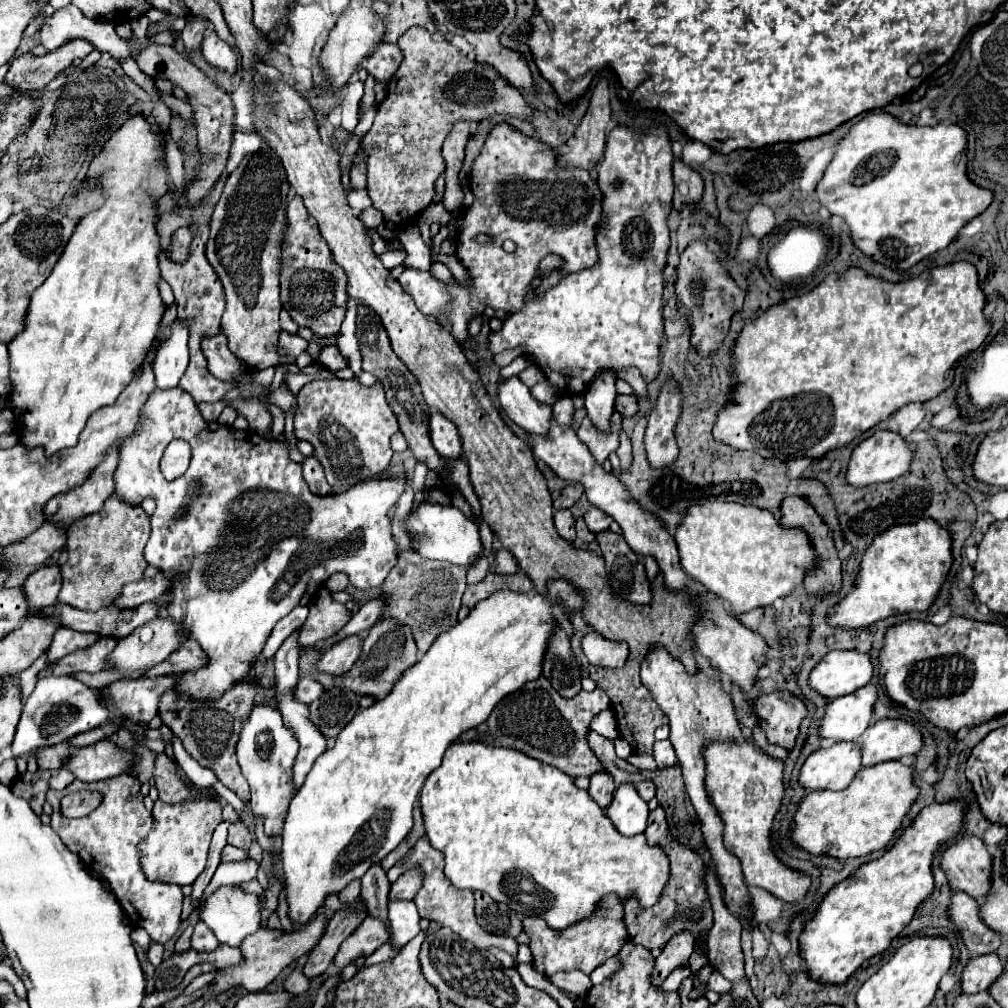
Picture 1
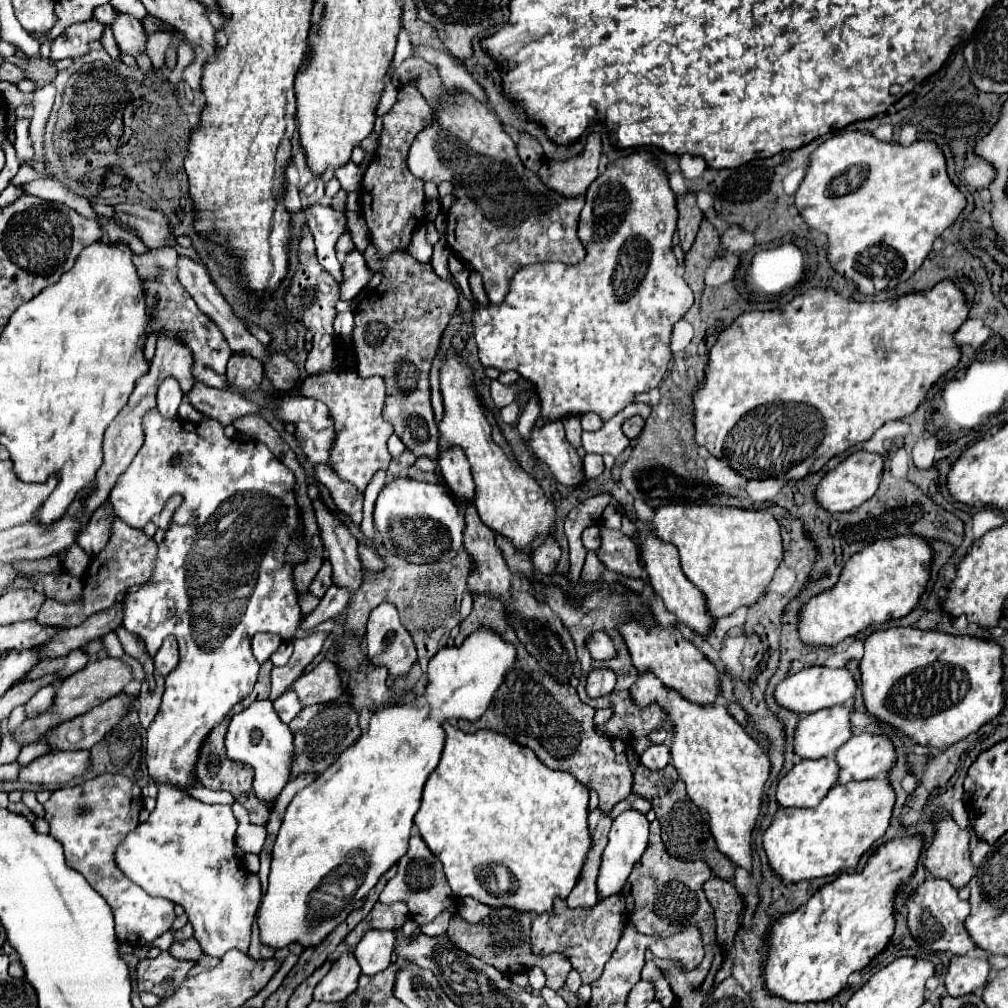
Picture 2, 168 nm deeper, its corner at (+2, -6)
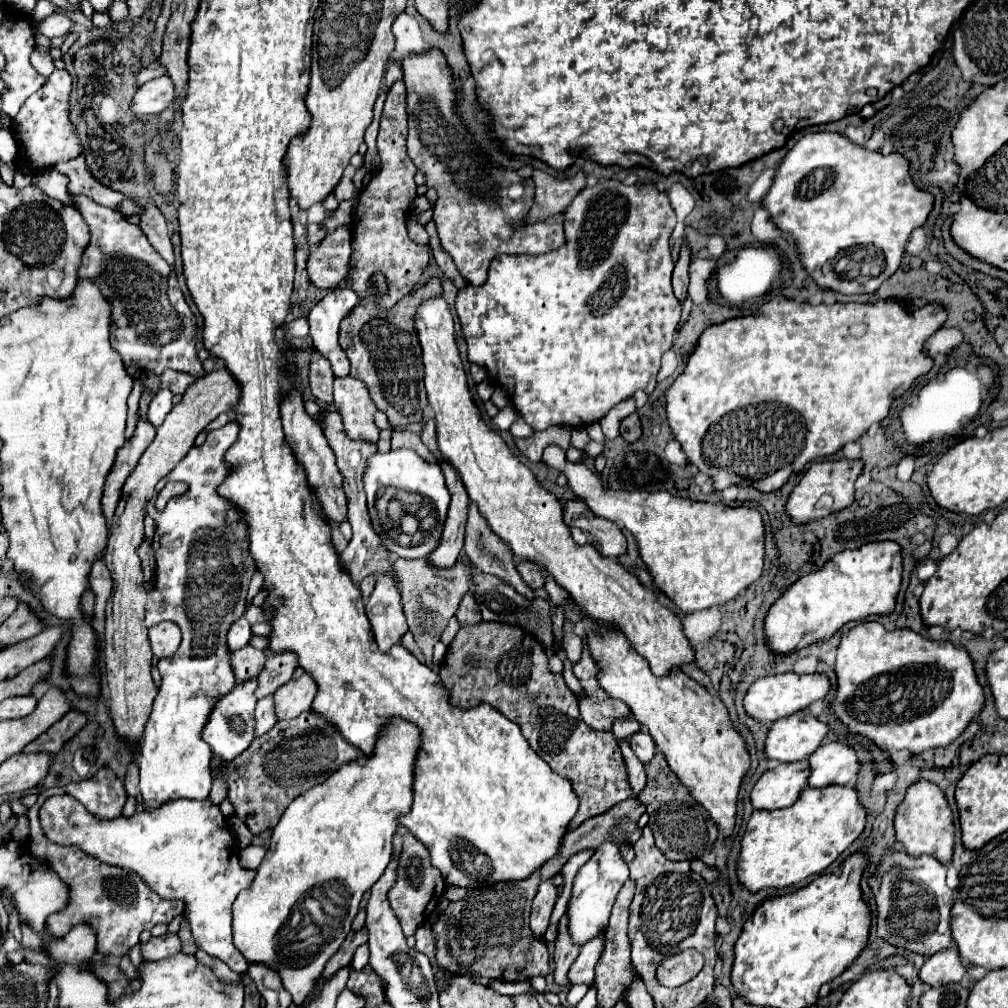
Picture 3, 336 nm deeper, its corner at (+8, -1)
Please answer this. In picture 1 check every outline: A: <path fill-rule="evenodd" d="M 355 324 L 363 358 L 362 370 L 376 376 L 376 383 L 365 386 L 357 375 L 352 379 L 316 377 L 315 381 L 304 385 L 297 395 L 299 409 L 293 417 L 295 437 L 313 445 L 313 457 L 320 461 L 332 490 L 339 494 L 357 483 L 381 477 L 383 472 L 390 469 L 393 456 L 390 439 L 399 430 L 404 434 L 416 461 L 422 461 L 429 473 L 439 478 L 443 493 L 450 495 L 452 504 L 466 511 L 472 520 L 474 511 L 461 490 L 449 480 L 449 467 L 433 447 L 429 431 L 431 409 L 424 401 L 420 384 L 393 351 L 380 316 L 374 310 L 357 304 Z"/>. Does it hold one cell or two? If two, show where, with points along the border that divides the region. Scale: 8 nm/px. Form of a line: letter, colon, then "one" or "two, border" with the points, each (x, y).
A: two, border (376, 380), (383, 386), (386, 402), (396, 417), (399, 429)

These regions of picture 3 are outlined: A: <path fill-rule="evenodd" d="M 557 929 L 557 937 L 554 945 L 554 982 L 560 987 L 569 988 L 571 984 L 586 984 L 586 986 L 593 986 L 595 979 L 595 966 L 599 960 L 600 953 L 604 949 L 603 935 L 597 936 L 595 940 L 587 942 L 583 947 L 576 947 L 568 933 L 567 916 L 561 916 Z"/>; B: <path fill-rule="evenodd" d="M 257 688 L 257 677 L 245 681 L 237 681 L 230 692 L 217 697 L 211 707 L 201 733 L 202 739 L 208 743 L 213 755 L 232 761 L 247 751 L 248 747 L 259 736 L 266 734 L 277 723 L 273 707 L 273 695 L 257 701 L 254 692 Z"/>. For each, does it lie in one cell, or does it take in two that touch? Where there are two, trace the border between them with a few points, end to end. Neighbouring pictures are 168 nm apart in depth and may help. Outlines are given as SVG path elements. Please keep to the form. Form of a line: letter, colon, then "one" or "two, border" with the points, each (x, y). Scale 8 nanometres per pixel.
A: two, border (581, 947), (567, 974), (571, 983)
B: two, border (257, 701), (252, 712), (254, 720), (252, 734), (255, 738)

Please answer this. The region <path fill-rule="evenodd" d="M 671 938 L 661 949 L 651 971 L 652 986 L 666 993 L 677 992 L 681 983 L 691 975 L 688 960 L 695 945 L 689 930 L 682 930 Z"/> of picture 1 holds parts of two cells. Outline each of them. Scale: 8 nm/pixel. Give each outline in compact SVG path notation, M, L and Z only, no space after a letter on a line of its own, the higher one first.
M682 930L671 938L668 944L661 949L662 952L655 959L651 971L652 986L658 988L675 970L686 968L689 965L688 960L694 951L695 942L689 930Z
M686 966L686 968L678 968L678 970L675 970L675 972L671 973L669 978L663 981L659 989L661 991L665 991L666 993L677 992L681 983L687 979L689 975L691 975L691 969L689 966Z

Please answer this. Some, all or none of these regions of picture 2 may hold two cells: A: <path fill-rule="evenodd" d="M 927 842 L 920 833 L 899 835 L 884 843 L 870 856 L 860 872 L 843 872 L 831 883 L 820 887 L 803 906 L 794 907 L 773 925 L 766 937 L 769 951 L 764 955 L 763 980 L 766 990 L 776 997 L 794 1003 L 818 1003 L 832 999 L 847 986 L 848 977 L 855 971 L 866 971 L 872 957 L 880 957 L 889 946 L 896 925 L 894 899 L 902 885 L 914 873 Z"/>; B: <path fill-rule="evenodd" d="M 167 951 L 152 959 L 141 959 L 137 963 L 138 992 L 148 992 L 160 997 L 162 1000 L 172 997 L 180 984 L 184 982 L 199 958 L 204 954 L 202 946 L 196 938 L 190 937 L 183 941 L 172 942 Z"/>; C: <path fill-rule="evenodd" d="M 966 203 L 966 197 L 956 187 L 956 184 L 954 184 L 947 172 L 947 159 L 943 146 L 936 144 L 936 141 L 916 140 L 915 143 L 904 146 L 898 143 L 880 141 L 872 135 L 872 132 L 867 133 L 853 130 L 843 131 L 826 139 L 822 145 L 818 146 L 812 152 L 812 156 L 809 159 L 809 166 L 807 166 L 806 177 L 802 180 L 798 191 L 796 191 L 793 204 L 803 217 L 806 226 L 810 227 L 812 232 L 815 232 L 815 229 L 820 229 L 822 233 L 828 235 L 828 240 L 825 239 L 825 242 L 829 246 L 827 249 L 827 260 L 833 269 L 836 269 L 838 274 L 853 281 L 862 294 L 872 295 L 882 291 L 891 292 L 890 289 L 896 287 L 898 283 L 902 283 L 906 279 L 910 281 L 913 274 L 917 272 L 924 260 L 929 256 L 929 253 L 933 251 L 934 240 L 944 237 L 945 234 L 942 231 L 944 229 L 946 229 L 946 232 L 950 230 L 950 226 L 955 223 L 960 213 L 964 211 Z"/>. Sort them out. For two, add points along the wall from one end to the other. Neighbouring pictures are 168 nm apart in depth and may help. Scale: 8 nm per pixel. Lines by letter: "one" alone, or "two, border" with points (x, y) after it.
A: one
B: two, border (169, 949), (169, 952), (177, 958), (197, 961)
C: one

